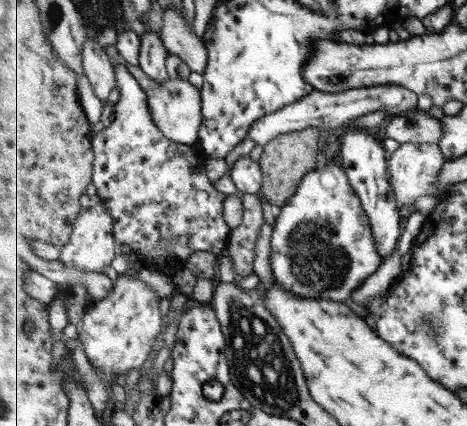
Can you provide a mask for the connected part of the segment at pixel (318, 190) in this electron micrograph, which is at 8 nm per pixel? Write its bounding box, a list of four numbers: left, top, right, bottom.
[270,158,385,303]

